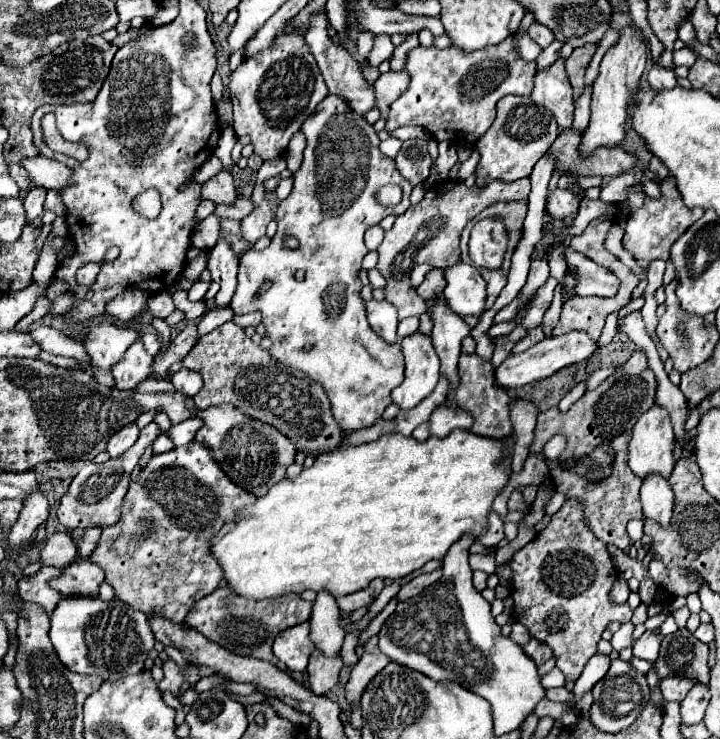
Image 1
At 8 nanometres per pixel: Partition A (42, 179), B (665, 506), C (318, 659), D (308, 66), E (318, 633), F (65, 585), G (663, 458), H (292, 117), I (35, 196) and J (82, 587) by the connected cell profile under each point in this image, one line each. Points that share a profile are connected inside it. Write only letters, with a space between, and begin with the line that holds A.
A
B
C
D H
E
F J
G
I

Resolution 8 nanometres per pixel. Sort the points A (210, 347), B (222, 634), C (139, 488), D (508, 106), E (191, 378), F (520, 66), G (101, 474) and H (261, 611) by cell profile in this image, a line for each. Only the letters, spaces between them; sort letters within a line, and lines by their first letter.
A
B H
C
D
E
F
G

